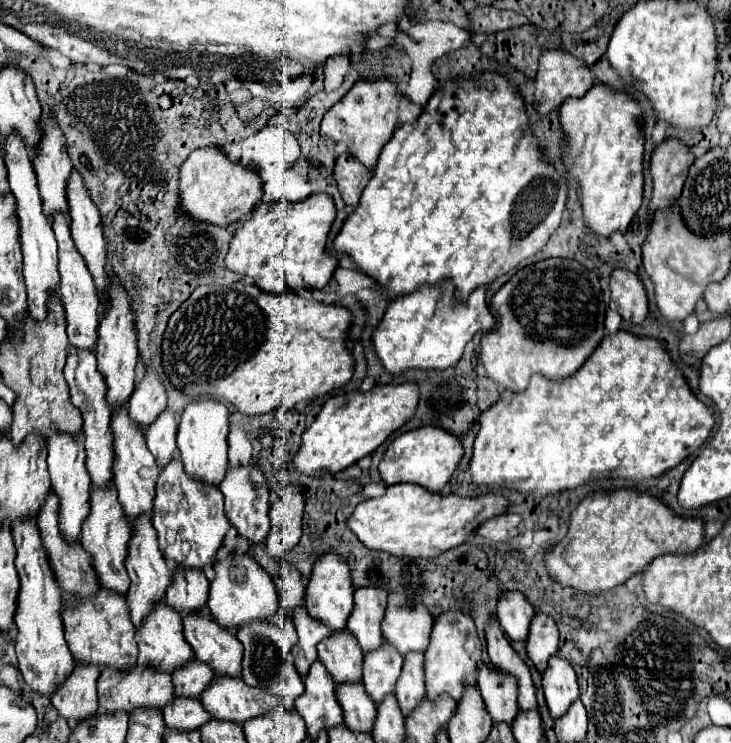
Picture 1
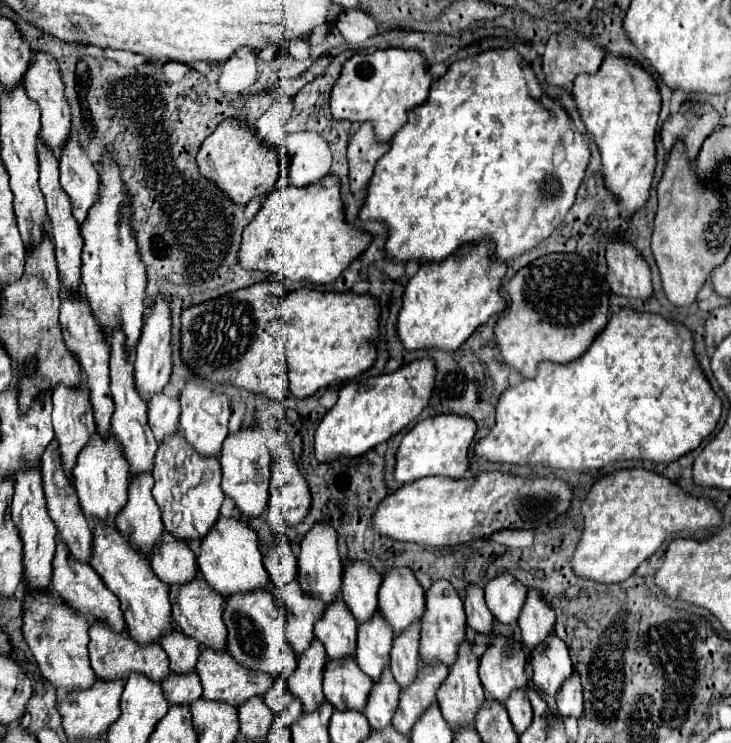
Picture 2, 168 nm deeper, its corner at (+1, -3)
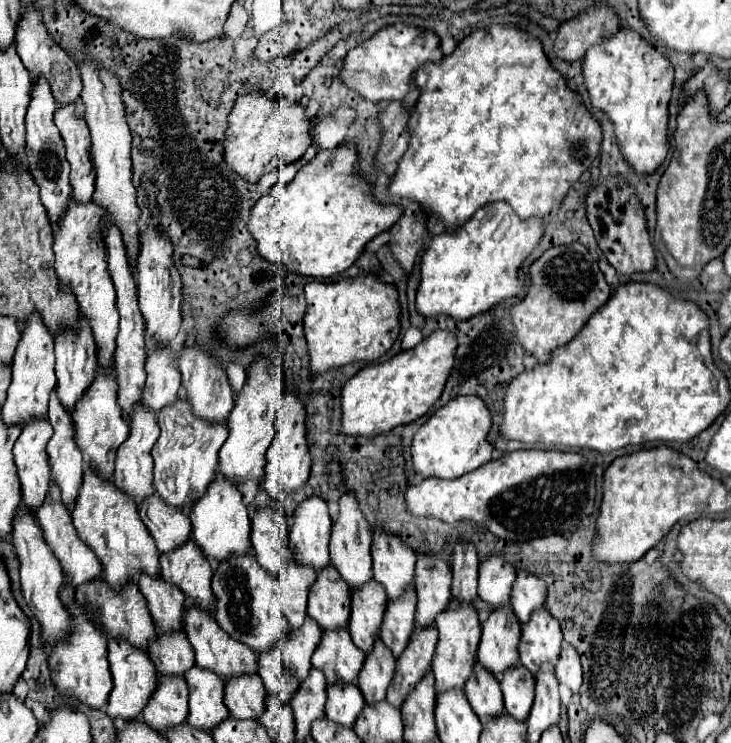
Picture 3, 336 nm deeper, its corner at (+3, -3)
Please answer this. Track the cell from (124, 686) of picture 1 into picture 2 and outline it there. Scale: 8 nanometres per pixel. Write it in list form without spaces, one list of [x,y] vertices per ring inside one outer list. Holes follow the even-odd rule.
[[[100,623],[90,627],[90,663],[92,663],[94,673],[102,681],[112,681],[112,679],[126,681],[128,675],[140,673],[140,675],[146,675],[148,679],[152,679],[152,683],[162,683],[164,677],[170,673],[168,657],[162,647],[158,647],[158,645],[140,647],[132,641],[132,637],[128,633],[118,635],[112,629],[102,627]]]

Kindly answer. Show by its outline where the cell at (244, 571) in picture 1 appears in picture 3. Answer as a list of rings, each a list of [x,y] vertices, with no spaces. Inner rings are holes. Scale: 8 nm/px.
[[[226,477],[214,479],[202,499],[190,509],[192,521],[192,539],[200,545],[206,557],[210,559],[228,559],[230,555],[244,555],[250,551],[250,519],[248,509],[242,501],[242,493],[236,483],[230,483]]]

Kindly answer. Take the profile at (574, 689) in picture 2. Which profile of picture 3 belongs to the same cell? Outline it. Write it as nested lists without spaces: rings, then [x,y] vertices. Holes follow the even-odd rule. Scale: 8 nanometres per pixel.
[[[564,647],[560,651],[558,663],[556,663],[556,677],[560,683],[566,683],[572,693],[578,693],[578,687],[582,685],[582,665],[580,655],[574,651],[574,647]]]

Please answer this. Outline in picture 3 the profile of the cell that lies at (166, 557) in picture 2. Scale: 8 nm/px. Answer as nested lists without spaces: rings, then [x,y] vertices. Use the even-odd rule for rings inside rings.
[[[156,493],[150,495],[150,499],[146,499],[146,503],[140,507],[140,517],[154,537],[160,553],[178,547],[192,531],[188,515],[184,511],[172,511],[172,507],[166,507]]]

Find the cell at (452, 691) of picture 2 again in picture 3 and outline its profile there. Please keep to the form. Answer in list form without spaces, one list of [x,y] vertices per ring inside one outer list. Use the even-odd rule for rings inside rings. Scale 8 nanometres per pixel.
[[[452,597],[450,603],[446,605],[446,611],[438,615],[436,627],[440,631],[438,647],[434,651],[434,663],[432,663],[432,671],[436,675],[436,689],[444,691],[452,687],[464,687],[464,683],[472,675],[472,665],[476,659],[480,633],[482,633],[482,625],[478,621],[478,611],[474,603],[470,603],[470,607],[458,607],[458,603],[454,603]]]

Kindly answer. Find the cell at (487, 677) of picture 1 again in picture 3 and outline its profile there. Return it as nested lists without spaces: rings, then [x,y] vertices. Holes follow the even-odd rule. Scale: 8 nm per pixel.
[[[506,603],[506,607],[494,607],[482,627],[478,661],[500,679],[508,667],[518,663],[518,617],[514,615],[510,603]]]

